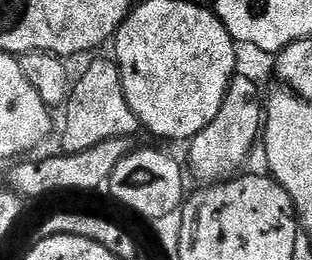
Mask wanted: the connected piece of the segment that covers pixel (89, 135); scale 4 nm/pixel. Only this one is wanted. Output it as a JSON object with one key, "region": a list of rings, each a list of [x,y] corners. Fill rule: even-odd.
{"region":[[[111,59],[93,62],[79,78],[74,78],[65,110],[67,114],[63,117],[61,145],[62,152],[65,153],[89,151],[89,147],[97,147],[97,143],[105,143],[105,139],[134,138],[135,132],[140,132],[141,129],[137,115],[133,115],[125,99],[121,71]]]}

